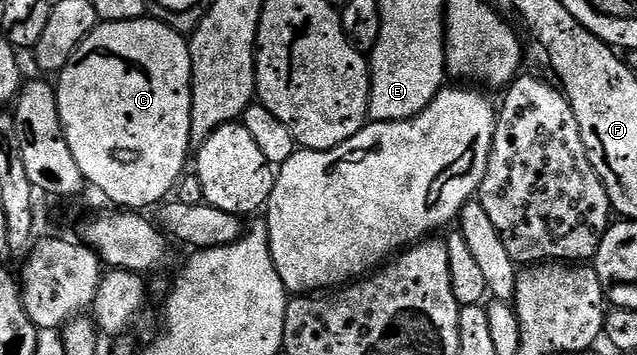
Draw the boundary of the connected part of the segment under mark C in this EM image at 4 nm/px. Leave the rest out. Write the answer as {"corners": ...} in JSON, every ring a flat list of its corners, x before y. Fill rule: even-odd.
{"corners":[[151,20,122,21,121,23,104,21,96,25,90,35,77,47,77,51,71,56,63,72,58,74,55,91,63,134,69,143,69,151,73,151,73,159,77,159,77,167,81,167,84,182,88,186,96,185,115,204,112,206,122,207,127,211,147,211,150,205,155,207,168,200,188,168,187,152,192,152,193,149,191,144,191,51,185,37,182,37,177,30,170,29,159,21]]}

